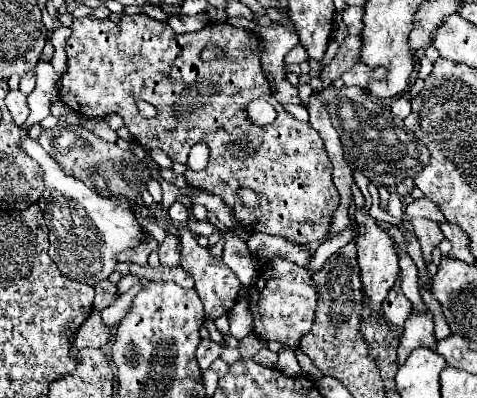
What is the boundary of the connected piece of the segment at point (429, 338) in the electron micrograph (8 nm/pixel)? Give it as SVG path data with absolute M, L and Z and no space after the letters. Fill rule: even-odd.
M411 312L409 320L405 322L405 330L397 348L397 356L399 356L399 364L405 362L405 358L415 350L415 348L435 348L435 332L433 332L433 318L431 312L425 314L417 314Z

